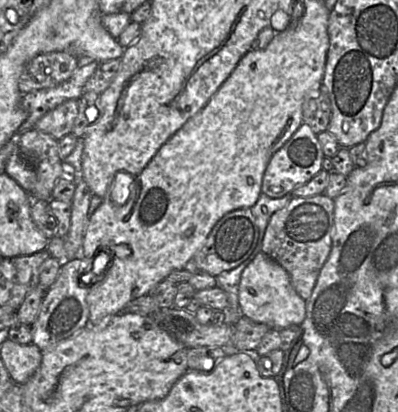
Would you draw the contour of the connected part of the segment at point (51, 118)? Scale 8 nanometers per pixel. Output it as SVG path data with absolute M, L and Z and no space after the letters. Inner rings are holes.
M76 99L67 100L41 117L35 129L59 140L72 132L77 114L78 101Z

